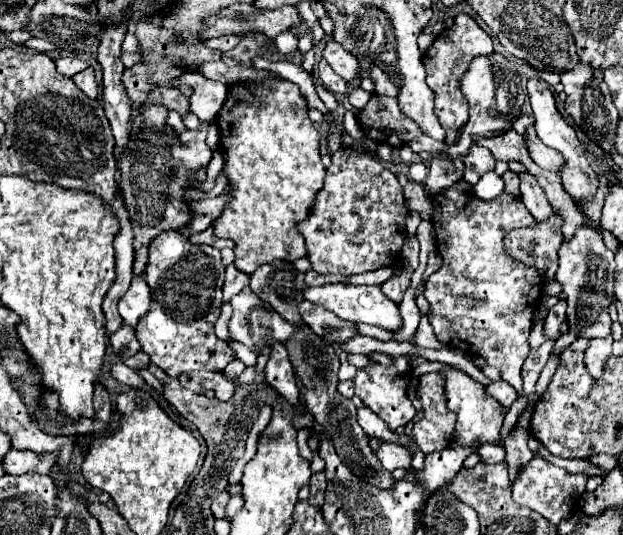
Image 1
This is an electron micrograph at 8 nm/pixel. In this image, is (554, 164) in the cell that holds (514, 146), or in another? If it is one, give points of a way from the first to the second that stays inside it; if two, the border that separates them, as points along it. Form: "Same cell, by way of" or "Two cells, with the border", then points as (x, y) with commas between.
Two cells, with the border (522, 135), (522, 137), (525, 137), (525, 142), (527, 145), (529, 156), (531, 156), (531, 160), (536, 164), (536, 168)

